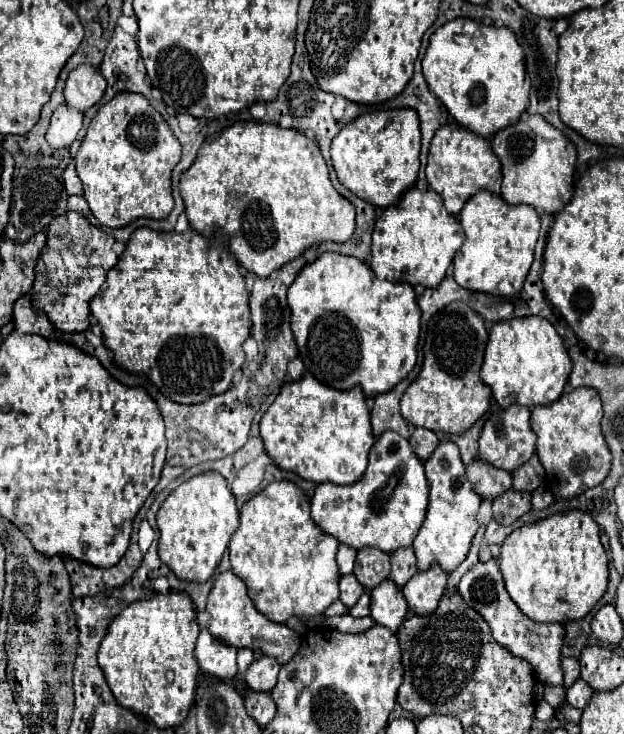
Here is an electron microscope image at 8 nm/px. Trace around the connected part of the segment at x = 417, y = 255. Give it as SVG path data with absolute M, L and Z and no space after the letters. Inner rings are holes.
M410 188L396 204L384 208L380 218L376 220L370 266L376 276L408 282L412 286L422 284L434 288L446 276L446 270L462 244L464 230L458 218L444 208L442 196L434 190Z

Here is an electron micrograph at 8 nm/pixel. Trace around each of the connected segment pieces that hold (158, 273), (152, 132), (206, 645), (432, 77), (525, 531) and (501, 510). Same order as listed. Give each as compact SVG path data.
M150 228L134 230L128 244L126 244L124 254L118 258L118 264L108 272L106 284L92 298L90 312L96 318L96 322L100 324L102 334L104 334L104 344L106 344L106 348L110 348L114 352L116 364L130 370L130 372L134 372L134 374L136 372L146 374L158 386L158 390L164 396L168 396L170 400L180 402L180 404L198 404L198 402L204 402L204 400L216 396L216 394L226 392L232 384L232 378L234 378L236 370L240 370L242 362L246 360L242 344L250 336L250 328L252 328L250 308L248 308L248 290L246 290L246 284L244 284L244 276L240 274L240 266L236 262L236 256L230 252L228 236L220 230L212 232L210 236L202 236L192 228L188 228L182 234L178 234L178 232L156 232L156 230L150 230Z
M120 92L98 110L74 158L76 172L84 184L84 198L96 220L108 228L122 228L136 218L154 218L154 220L166 218L174 208L170 174L172 168L178 164L178 160L180 160L180 142L172 134L168 122L142 94L136 92Z
M208 628L200 630L198 642L196 642L196 660L200 668L212 676L218 678L234 678L236 668L236 648L224 644L222 640L216 640L210 636Z
M472 18L446 22L430 36L422 70L430 90L452 118L482 138L492 138L498 130L516 124L528 108L530 80L524 52L514 32L504 26L486 26Z
M566 510L516 528L500 546L498 566L516 606L536 622L568 622L584 618L606 590L608 556L600 542L600 526L580 510Z
M508 490L502 496L494 498L494 502L492 502L494 518L500 524L512 524L516 518L520 518L522 514L526 514L530 510L532 510L532 494L528 494L528 492Z

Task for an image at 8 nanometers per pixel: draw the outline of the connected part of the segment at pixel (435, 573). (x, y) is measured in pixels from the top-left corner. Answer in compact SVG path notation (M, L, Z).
M432 566L426 572L416 572L416 576L402 588L410 610L416 614L432 614L446 590L446 582L448 572L440 566Z

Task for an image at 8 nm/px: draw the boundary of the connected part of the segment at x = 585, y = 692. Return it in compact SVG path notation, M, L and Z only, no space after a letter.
M578 678L578 680L568 688L568 698L574 698L574 706L576 706L578 710L582 710L582 708L588 704L588 700L590 700L592 694L594 694L594 690L592 690L582 678Z

